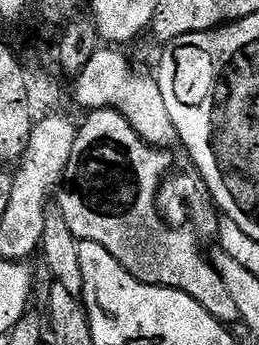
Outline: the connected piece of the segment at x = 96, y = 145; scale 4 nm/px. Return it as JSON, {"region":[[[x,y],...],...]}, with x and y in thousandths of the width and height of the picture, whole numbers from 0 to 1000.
{"region":[[[363,319],[336,339],[324,357],[305,357],[263,467],[270,516],[278,504],[278,574],[293,583],[293,597],[243,600],[247,635],[255,649],[270,649],[270,672],[286,672],[309,701],[359,701],[409,719],[409,730],[425,730],[425,742],[440,742],[440,754],[456,754],[456,765],[471,765],[471,777],[548,823],[703,846],[795,893],[795,904],[842,930],[869,939],[923,936],[915,875],[888,858],[873,820],[857,814],[857,800],[842,800],[834,774],[795,736],[788,748],[753,684],[707,678],[707,664],[641,643],[622,617],[610,577],[622,530],[664,493],[664,458],[649,449],[660,443],[645,432],[587,426],[552,412],[533,383],[448,319]]]}

